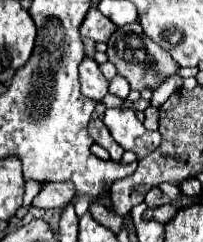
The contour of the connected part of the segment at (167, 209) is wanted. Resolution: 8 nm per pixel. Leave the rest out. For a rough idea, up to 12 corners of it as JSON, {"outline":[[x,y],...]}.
{"outline":[[170,204],[147,208],[142,220],[167,223],[177,212]]}

